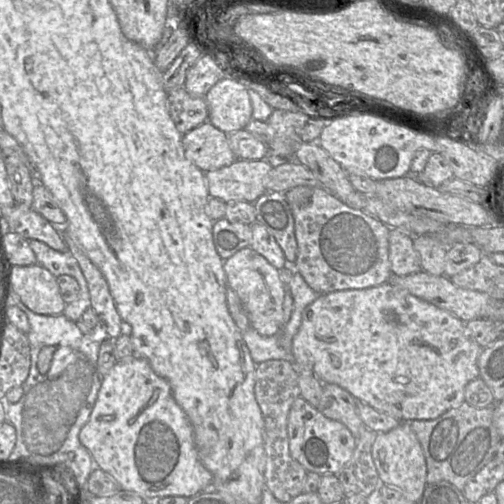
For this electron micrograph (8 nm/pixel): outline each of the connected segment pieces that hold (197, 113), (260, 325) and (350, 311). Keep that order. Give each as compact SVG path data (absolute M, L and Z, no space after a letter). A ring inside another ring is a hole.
M184 87L168 91L168 111L182 135L208 120L205 98L191 96Z
M250 246L224 260L223 269L227 276L227 287L232 288L242 301L251 327L263 336L276 334L282 328L283 301L287 290L279 270Z
M391 282L364 289L348 289L320 294L308 305L302 314L302 322L292 340L293 362L300 371L311 372L323 384L337 384L347 390L357 401L364 402L375 410L389 415L400 422L411 420L434 420L450 409L458 408L465 401L466 385L479 377L478 356L483 348L472 339L466 329L466 323L450 312L443 310Z

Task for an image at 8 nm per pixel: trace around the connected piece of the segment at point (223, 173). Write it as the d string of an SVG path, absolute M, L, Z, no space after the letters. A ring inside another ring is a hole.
M237 159L229 166L205 173L210 197L225 203L247 201L254 203L266 191L265 177L275 161L269 159Z

